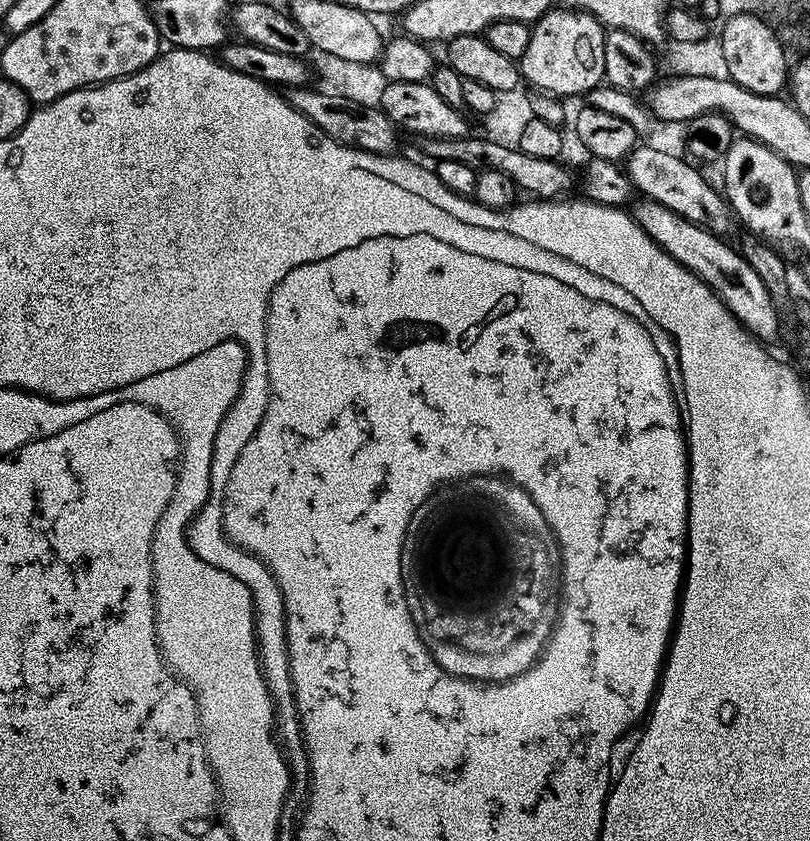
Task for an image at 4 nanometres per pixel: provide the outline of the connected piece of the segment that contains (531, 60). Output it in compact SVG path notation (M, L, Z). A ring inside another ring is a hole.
M553 6L545 16L531 25L530 46L518 61L523 83L533 84L535 91L552 97L583 97L605 83L604 38L606 28L589 12Z

